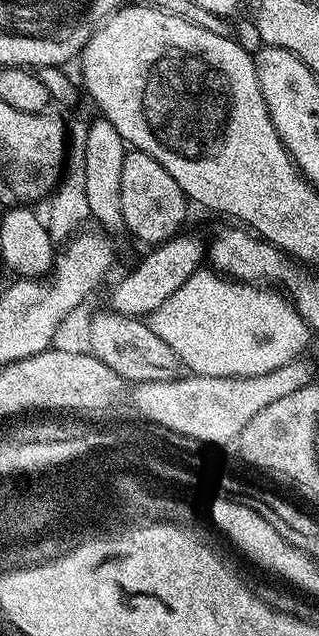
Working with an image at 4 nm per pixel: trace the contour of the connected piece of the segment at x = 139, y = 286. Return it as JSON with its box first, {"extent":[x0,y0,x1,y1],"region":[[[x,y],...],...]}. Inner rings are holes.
{"extent":[109,232,204,318],"region":[[[186,232],[168,239],[167,242],[155,245],[151,254],[146,254],[138,262],[138,267],[131,274],[126,274],[118,282],[118,287],[110,294],[109,309],[117,314],[126,314],[129,318],[142,318],[156,312],[184,280],[188,280],[197,272],[204,262],[204,246]]]}

